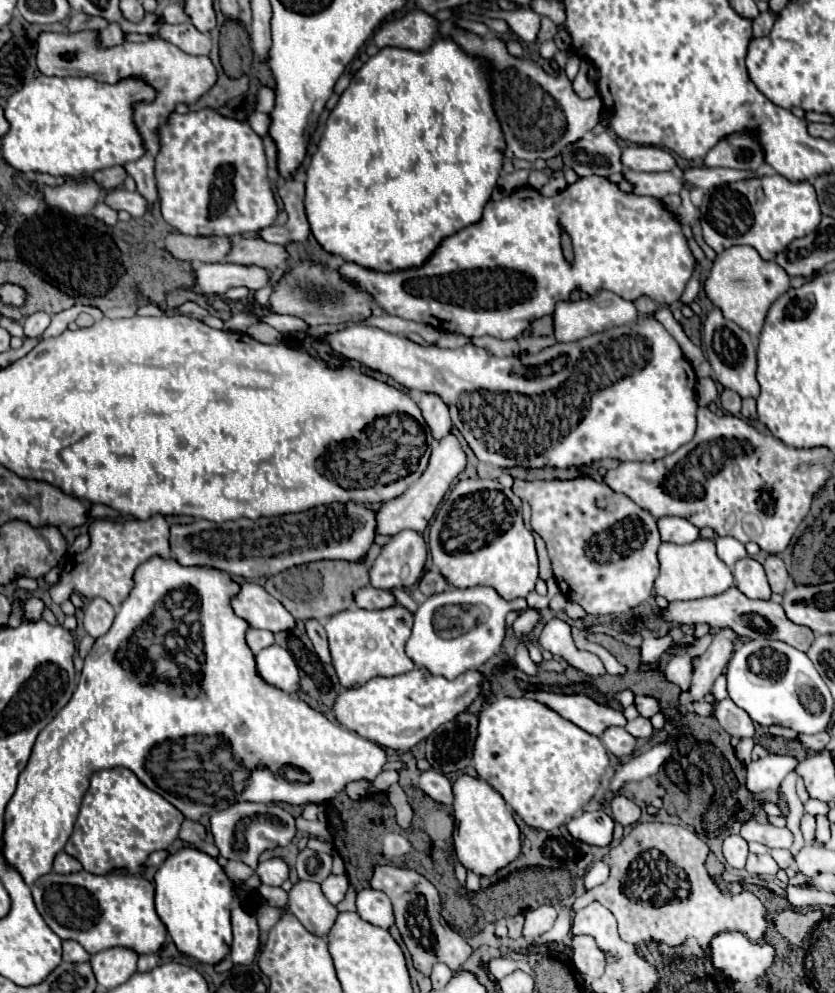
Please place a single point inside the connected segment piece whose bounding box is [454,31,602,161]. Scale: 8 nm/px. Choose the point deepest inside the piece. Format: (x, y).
(540, 114)

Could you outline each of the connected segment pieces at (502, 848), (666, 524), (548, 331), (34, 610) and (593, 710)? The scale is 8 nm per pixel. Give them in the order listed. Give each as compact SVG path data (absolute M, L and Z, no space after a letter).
M460 775L454 785L454 849L462 865L476 875L490 877L498 869L506 867L520 853L520 829L502 799L502 795L490 787L484 779Z
M660 517L658 531L662 541L670 541L676 545L692 543L698 539L698 533L700 533L688 519L682 519L682 517Z
M546 315L542 319L536 319L530 325L530 333L534 333L534 335L552 335L552 317Z
M36 597L32 599L26 599L24 601L24 619L42 619L42 609L44 609L44 603Z
M526 691L524 693L528 699L534 699L546 707L550 707L552 711L556 711L558 715L562 715L564 719L572 721L574 725L582 727L584 731L592 733L592 735L602 735L602 731L610 725L626 725L626 717L622 715L622 711L614 711L606 705L598 705L596 701L592 701L586 695L560 695L560 693L550 693L550 691Z

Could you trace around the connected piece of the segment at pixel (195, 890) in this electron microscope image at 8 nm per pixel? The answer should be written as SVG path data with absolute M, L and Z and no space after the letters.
M182 847L170 853L160 865L154 875L154 885L158 917L166 925L176 947L182 953L210 965L222 961L232 943L230 905L234 901L234 883L228 879L218 861L200 849Z

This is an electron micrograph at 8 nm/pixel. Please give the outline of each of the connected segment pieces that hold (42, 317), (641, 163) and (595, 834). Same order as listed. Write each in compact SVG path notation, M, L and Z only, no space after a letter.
M36 311L26 317L24 321L24 333L26 337L40 337L42 331L50 325L50 315L44 311Z
M650 145L624 147L620 161L634 171L670 171L676 167L676 161L668 151Z
M596 809L596 811L580 813L566 827L574 839L578 839L582 843L606 847L612 841L614 821L602 809Z

